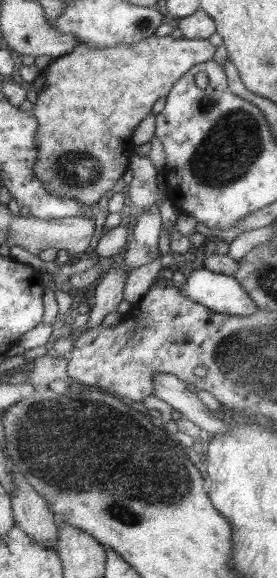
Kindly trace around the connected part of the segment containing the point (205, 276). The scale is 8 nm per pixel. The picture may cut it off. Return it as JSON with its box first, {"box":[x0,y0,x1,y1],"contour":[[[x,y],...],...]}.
{"box":[177,269,256,316],"contour":[[[207,269],[192,270],[183,287],[177,288],[191,301],[199,302],[213,313],[248,316],[256,312],[256,304],[245,293],[240,282],[228,274]]]}

